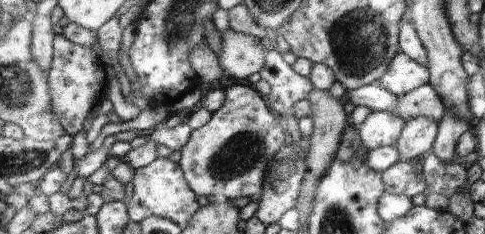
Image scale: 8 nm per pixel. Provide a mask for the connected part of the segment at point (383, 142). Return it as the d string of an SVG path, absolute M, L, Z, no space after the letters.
M370 112L361 125L357 126L361 142L368 150L383 146L395 146L406 122L393 113Z

